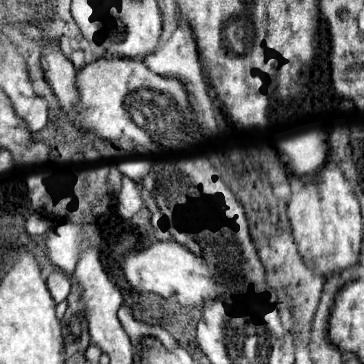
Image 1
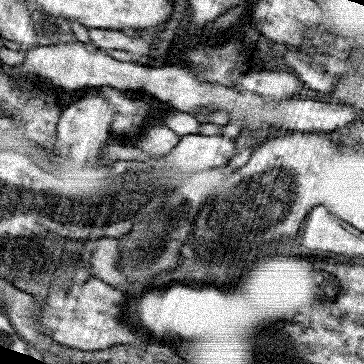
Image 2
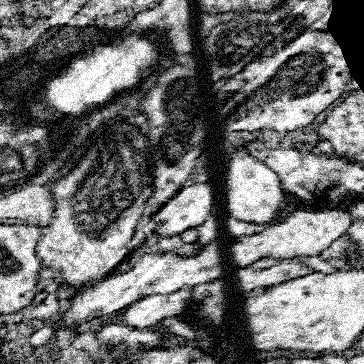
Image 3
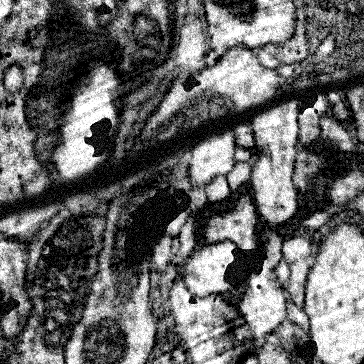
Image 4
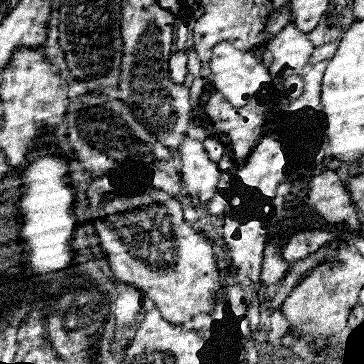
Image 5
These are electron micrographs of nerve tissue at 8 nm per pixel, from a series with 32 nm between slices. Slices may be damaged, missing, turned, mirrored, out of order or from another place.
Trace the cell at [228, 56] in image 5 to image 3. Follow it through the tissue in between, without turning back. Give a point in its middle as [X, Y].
[252, 189]

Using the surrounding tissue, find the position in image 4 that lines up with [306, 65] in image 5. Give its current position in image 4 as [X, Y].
[285, 298]

